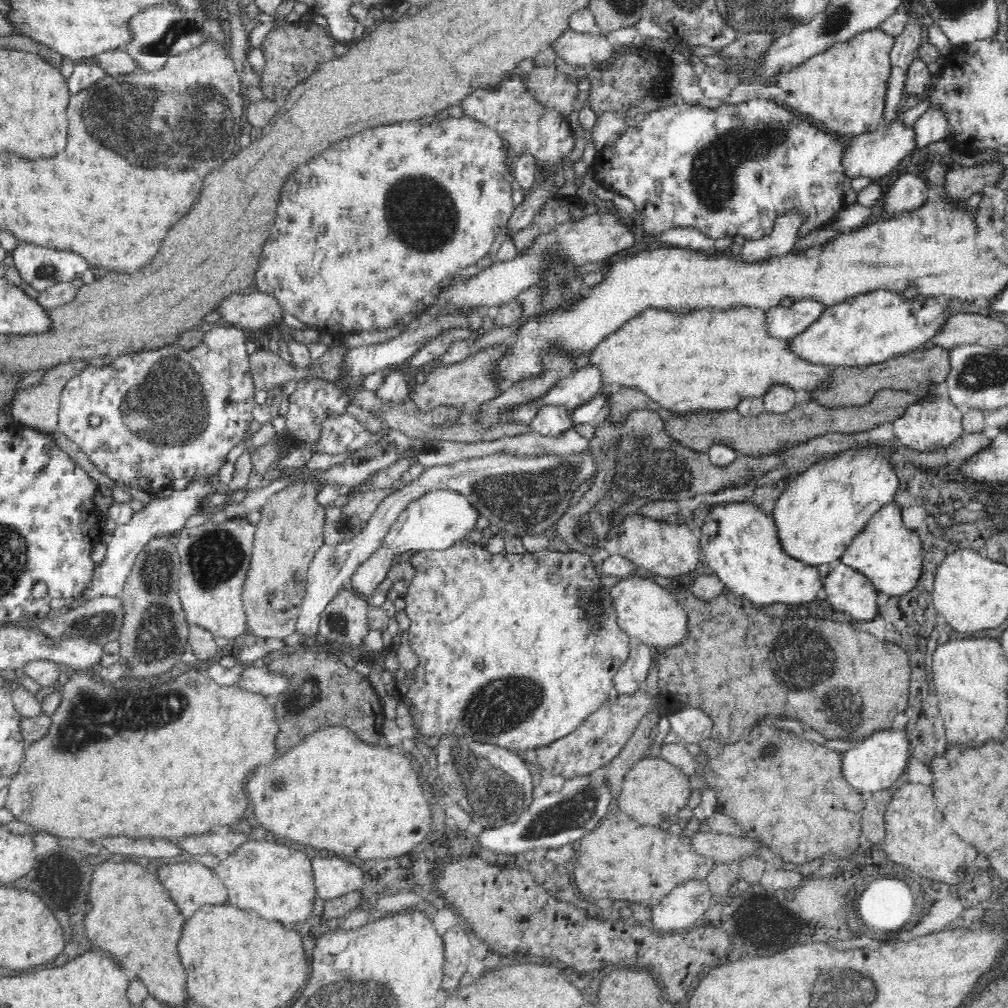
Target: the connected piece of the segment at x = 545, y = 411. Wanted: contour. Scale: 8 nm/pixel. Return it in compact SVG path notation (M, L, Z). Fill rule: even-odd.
M542 403L537 408L530 427L532 431L541 435L556 436L573 428L570 415L571 411L564 405Z

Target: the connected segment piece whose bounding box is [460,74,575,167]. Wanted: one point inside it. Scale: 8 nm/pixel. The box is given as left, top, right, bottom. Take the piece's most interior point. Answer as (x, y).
(510, 108)

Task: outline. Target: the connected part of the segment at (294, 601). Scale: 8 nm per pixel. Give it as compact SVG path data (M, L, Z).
M314 478L296 480L273 495L260 508L261 519L256 525L252 560L246 576L244 606L248 618L248 632L257 639L285 639L297 630L301 606L305 595L307 568L314 553L323 545L326 509L316 498L323 485Z

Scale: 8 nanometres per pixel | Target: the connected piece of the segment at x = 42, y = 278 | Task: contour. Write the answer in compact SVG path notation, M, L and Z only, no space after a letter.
M20 242L12 250L13 264L22 281L39 292L62 283L78 283L86 270L92 269L88 259L71 250L56 250Z

